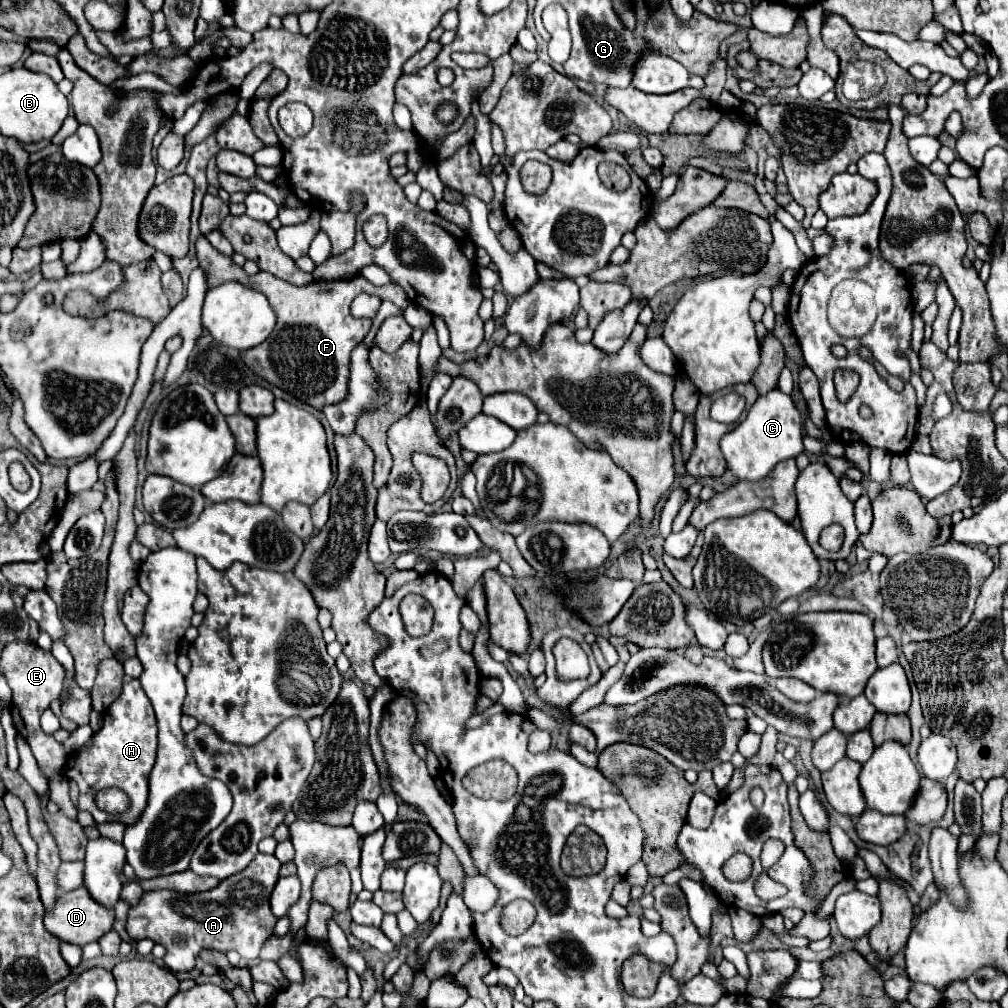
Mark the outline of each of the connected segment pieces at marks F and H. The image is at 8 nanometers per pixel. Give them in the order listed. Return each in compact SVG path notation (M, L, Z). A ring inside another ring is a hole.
M200 236L196 242L196 258L206 274L208 288L234 280L262 292L270 300L274 312L278 314L278 324L264 344L242 352L242 358L254 374L288 394L302 394L306 398L306 404L314 406L316 410L322 410L328 404L338 404L346 398L350 382L350 352L358 342L364 340L372 324L368 318L352 318L352 298L364 292L378 296L381 300L390 300L402 310L410 304L398 284L392 282L378 288L362 276L354 276L354 280L318 280L308 286L292 286L266 272L248 276L244 268L232 262L232 258L214 250L204 236Z
M132 680L124 684L124 692L120 694L118 700L104 712L104 726L94 734L94 746L86 752L76 752L74 758L70 756L64 768L64 776L70 780L76 780L82 794L80 794L80 810L88 810L96 822L120 822L124 826L132 826L138 822L142 810L146 808L148 802L148 778L150 770L156 762L156 716L152 710L152 704L142 690L138 680ZM108 786L118 786L130 796L130 810L124 814L100 814L94 796L98 790L108 788Z

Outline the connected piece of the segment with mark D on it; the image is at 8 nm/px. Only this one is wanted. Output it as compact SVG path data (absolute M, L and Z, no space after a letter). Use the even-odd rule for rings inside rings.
M84 886L78 888L78 890L62 894L58 898L54 910L44 914L46 930L50 934L54 934L58 940L68 942L68 944L76 944L76 946L84 946L88 942L98 940L102 934L112 930L112 924L114 924L114 912L110 908L104 908L98 902L94 902Z

